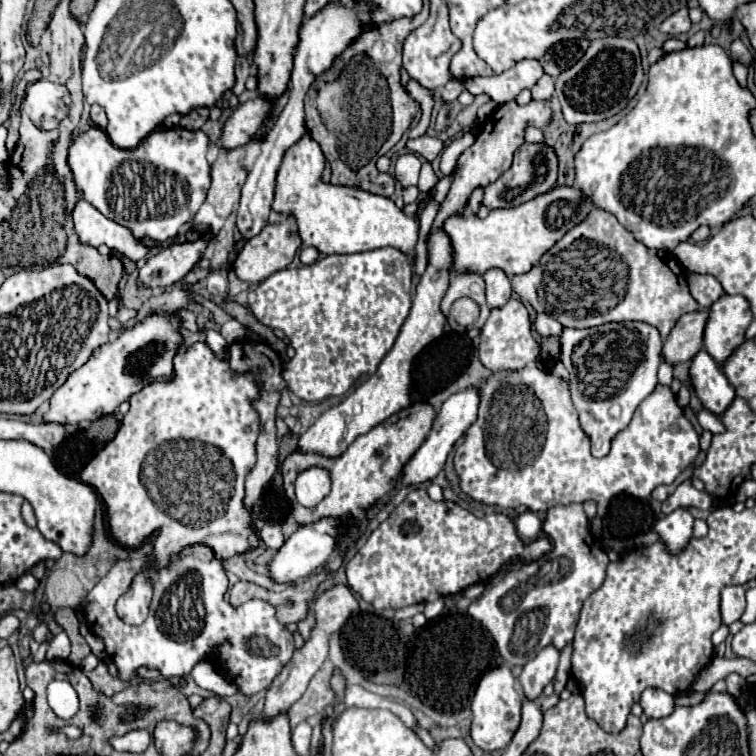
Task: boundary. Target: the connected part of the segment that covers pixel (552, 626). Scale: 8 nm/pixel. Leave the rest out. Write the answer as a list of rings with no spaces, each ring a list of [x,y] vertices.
[[[582,503],[552,507],[542,531],[550,537],[552,549],[536,561],[506,571],[492,589],[468,607],[470,617],[490,631],[508,665],[526,665],[546,645],[562,651],[574,637],[582,603],[604,583],[606,565],[610,563],[608,555],[588,531],[588,517]]]

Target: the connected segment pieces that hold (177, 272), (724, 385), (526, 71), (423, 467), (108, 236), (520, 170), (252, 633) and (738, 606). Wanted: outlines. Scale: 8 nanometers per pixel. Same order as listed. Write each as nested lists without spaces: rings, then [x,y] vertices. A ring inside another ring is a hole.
[[[204,235],[194,243],[170,245],[168,249],[160,249],[154,257],[150,257],[144,263],[144,267],[140,267],[136,285],[148,287],[148,289],[176,285],[196,267],[200,253],[204,253],[204,249],[212,239],[214,237]]]
[[[700,349],[692,359],[690,383],[704,409],[716,415],[726,411],[736,397],[734,387],[726,381],[726,375],[720,371],[718,363],[704,349]]]
[[[524,59],[506,73],[494,77],[470,77],[464,83],[472,95],[486,93],[492,97],[492,101],[502,105],[516,99],[522,89],[532,89],[542,75],[544,69],[536,59]]]
[[[466,387],[454,395],[450,395],[442,409],[438,411],[436,419],[434,419],[434,425],[432,425],[432,431],[428,435],[428,439],[422,443],[422,447],[414,453],[412,461],[406,463],[406,469],[402,471],[402,483],[404,485],[416,485],[416,483],[424,483],[424,481],[432,481],[442,469],[444,469],[444,463],[446,463],[446,457],[448,453],[452,451],[454,443],[466,433],[466,429],[476,421],[476,415],[478,415],[478,405],[480,405],[480,391],[478,387]]]
[[[80,199],[72,209],[72,219],[74,219],[74,229],[80,237],[80,243],[84,245],[90,245],[90,247],[108,245],[112,251],[132,261],[140,261],[148,253],[148,247],[144,247],[138,239],[134,239],[130,229],[118,225],[112,219],[106,219],[98,209],[94,209],[84,199]]]
[[[524,143],[516,153],[512,167],[504,171],[494,183],[484,187],[484,205],[488,209],[500,209],[500,207],[516,207],[522,205],[550,189],[556,187],[558,181],[558,157],[556,151],[546,143]]]
[[[204,543],[182,549],[182,553],[170,557],[168,567],[158,569],[152,581],[154,595],[150,615],[142,625],[126,625],[116,615],[114,605],[130,585],[130,571],[142,571],[152,559],[154,555],[148,553],[114,563],[86,597],[86,619],[94,635],[104,641],[108,659],[118,665],[120,679],[134,681],[134,671],[138,667],[156,669],[166,679],[184,677],[198,661],[210,659],[222,673],[234,679],[240,693],[254,695],[268,689],[290,661],[294,653],[294,637],[282,623],[278,623],[276,607],[268,601],[252,599],[238,609],[224,601],[228,577],[214,551]]]
[[[730,585],[724,587],[720,593],[720,611],[722,611],[722,623],[730,625],[734,621],[738,621],[744,613],[746,607],[746,599],[744,599],[744,587],[740,585]]]

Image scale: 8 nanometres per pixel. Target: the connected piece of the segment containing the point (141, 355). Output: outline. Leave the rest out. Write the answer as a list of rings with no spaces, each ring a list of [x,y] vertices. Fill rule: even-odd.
[[[174,311],[150,313],[146,319],[138,321],[134,327],[118,335],[114,341],[100,345],[88,363],[76,369],[66,383],[52,395],[50,409],[44,413],[46,421],[62,425],[80,425],[86,421],[96,421],[98,417],[110,415],[120,403],[128,401],[134,393],[154,381],[172,381],[174,365],[172,359],[176,351],[184,345],[180,333],[182,319]]]

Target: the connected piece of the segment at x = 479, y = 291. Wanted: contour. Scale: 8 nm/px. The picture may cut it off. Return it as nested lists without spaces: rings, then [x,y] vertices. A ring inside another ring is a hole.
[[[470,273],[470,277],[452,277],[450,285],[448,285],[448,291],[446,291],[444,299],[442,299],[442,313],[446,317],[448,317],[448,311],[450,311],[452,303],[458,297],[472,297],[480,305],[482,313],[480,313],[480,319],[474,323],[474,327],[480,329],[484,325],[484,321],[488,319],[488,315],[490,315],[490,309],[486,305],[486,297],[484,297],[484,279],[474,277],[472,273]]]

